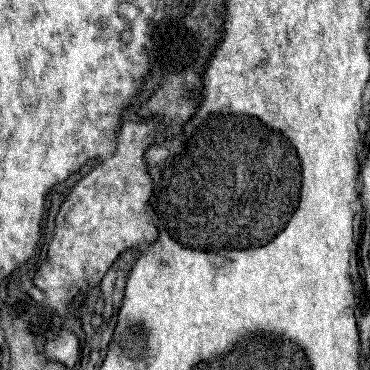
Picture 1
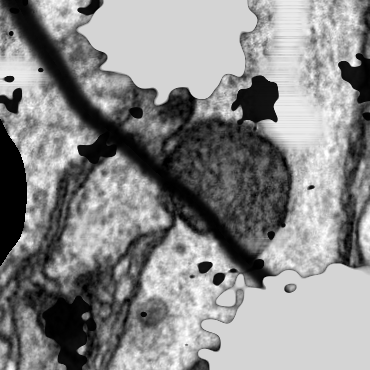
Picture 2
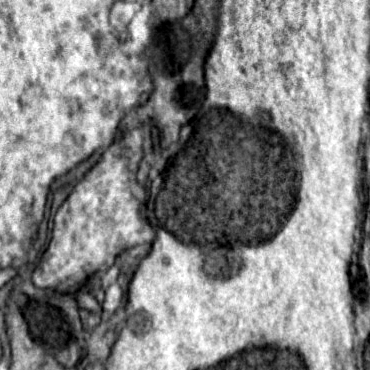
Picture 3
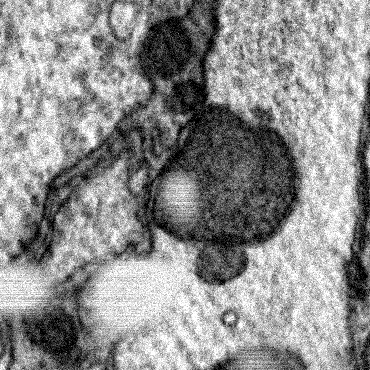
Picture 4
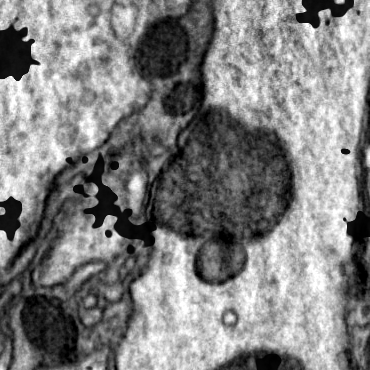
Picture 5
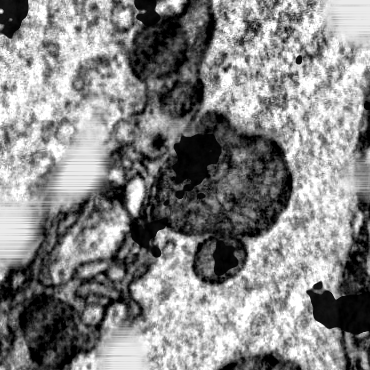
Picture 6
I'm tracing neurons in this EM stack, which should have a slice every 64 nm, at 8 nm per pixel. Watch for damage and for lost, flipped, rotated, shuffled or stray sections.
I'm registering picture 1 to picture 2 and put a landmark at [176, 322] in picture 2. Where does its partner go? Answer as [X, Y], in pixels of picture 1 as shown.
[161, 336]

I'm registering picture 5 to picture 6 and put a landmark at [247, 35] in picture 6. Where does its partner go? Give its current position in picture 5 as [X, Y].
[247, 35]

